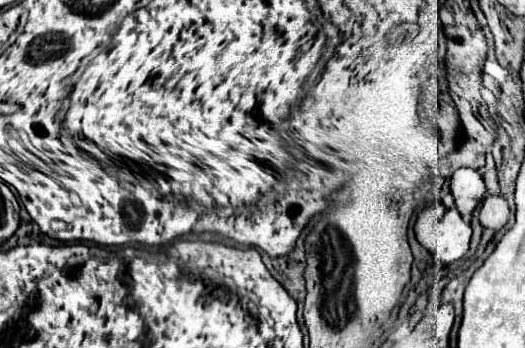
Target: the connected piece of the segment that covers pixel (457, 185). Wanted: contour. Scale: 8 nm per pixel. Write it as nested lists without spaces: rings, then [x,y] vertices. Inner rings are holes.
[[[461,167],[451,175],[451,195],[463,219],[469,219],[477,203],[485,195],[483,177],[469,167]]]

